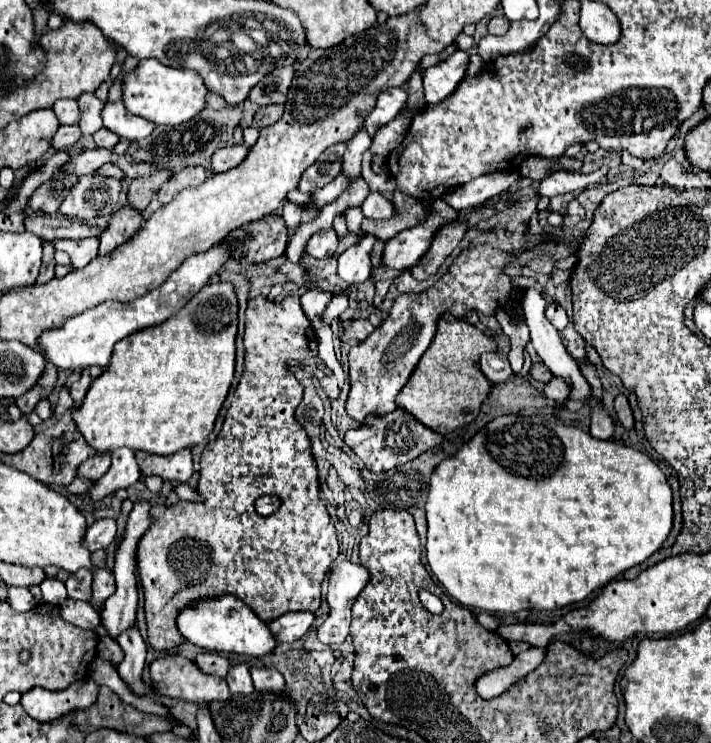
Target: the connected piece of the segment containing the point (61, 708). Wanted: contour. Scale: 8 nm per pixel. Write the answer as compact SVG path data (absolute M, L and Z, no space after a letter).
M86 678L72 682L68 690L60 690L60 692L50 692L44 688L28 690L26 694L22 694L20 704L34 720L42 722L42 718L54 720L76 708L88 708L96 700L96 696L98 696L96 682Z

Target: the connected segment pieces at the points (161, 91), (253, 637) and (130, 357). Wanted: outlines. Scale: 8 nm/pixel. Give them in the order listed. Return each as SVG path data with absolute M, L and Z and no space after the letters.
M152 58L140 60L140 64L134 70L130 70L130 74L126 74L126 78L122 80L122 102L126 110L154 124L174 126L190 120L204 108L206 92L208 90L196 72L168 68Z
M222 594L214 598L200 598L198 602L192 602L184 606L178 614L178 630L180 634L196 644L198 648L210 650L210 652L234 652L234 654L246 654L254 658L262 658L270 654L276 646L266 622L262 622L238 596Z
M216 282L194 294L174 318L118 342L112 364L92 382L82 406L72 412L86 442L96 452L128 446L162 456L204 442L234 380L236 332L234 286Z

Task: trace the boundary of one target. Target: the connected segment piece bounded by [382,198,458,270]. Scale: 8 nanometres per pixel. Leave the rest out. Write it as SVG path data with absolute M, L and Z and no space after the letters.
M442 198L432 202L432 210L434 212L424 224L408 228L386 242L384 252L382 252L382 264L386 268L396 268L396 270L412 268L422 258L422 254L428 250L436 230L442 224L458 218L458 212L450 208Z

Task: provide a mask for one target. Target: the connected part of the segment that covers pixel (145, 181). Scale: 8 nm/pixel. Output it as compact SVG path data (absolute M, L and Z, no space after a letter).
M156 170L146 178L134 178L128 186L128 204L142 212L154 198L154 194L160 190L160 184L164 184L170 176L170 170Z

